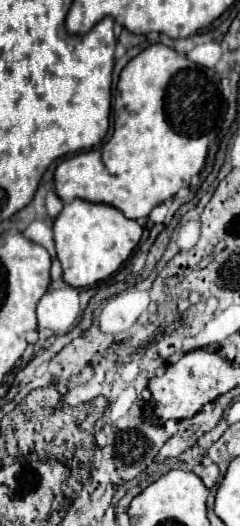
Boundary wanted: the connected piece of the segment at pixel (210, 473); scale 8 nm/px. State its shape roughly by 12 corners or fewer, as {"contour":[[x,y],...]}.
{"contour":[[207,465],[199,477],[207,487],[213,487],[219,479],[219,467]]}

